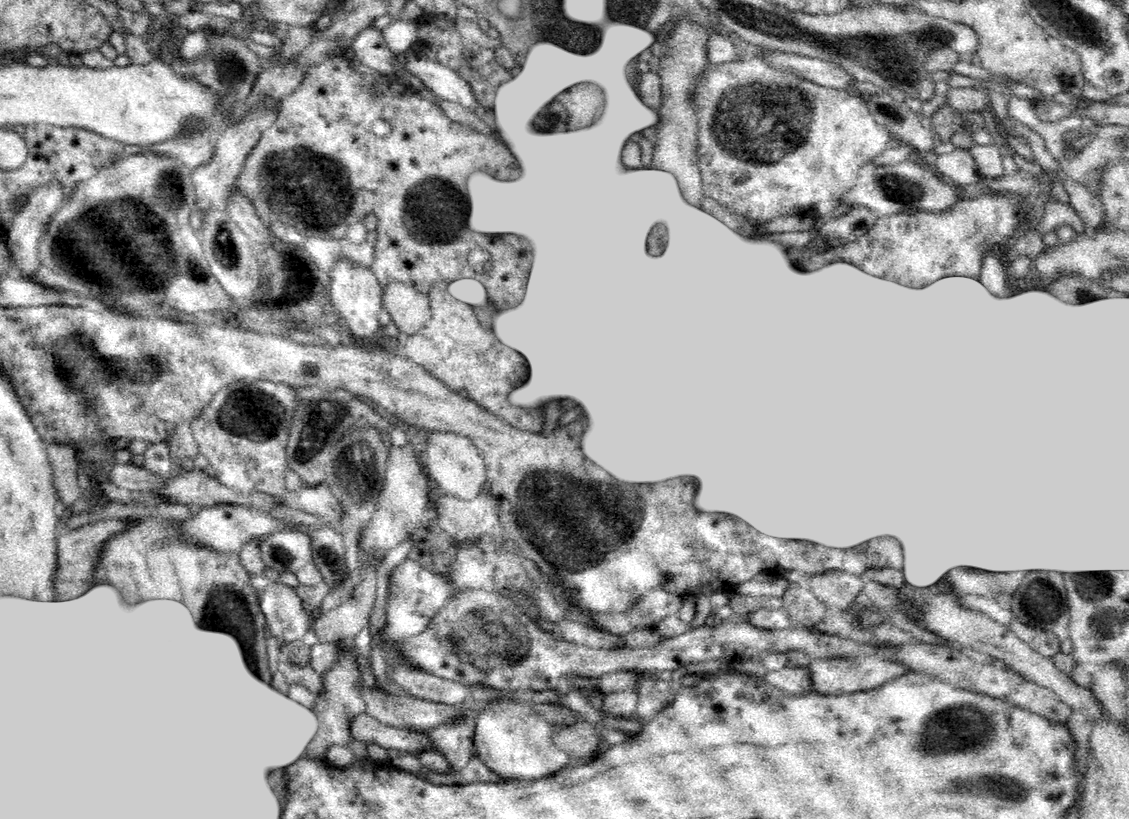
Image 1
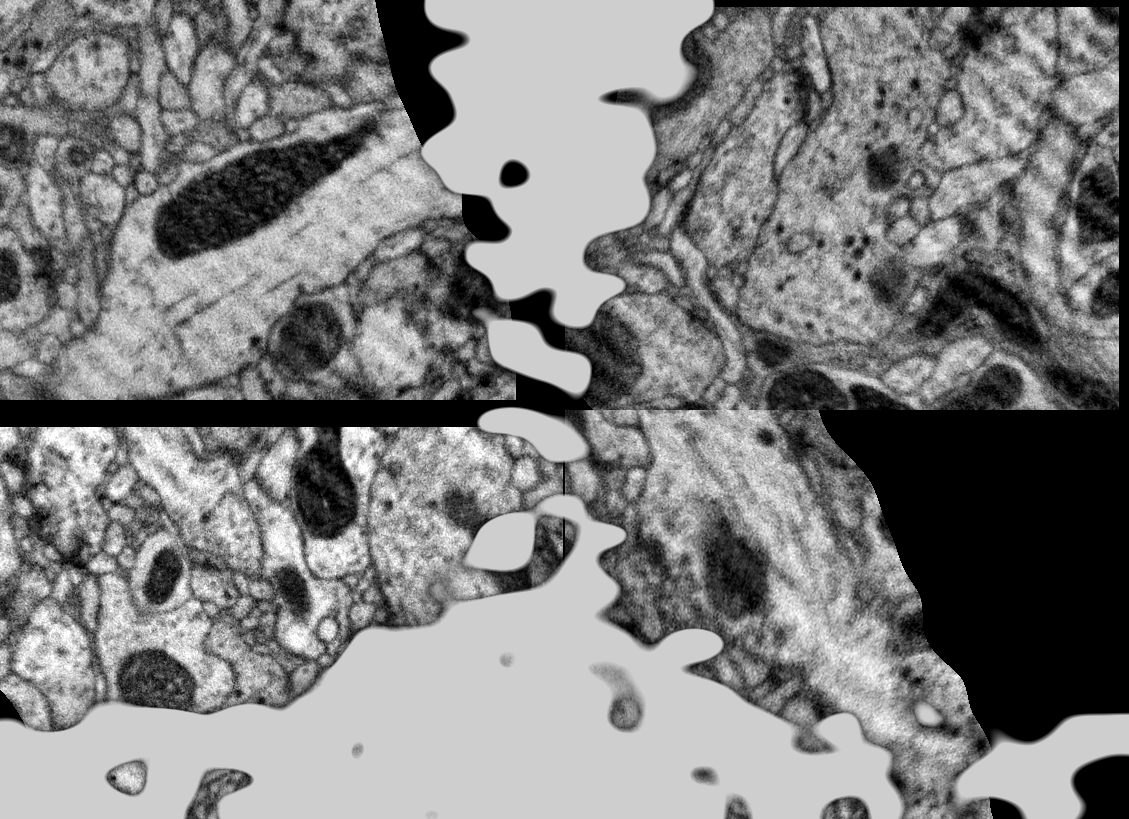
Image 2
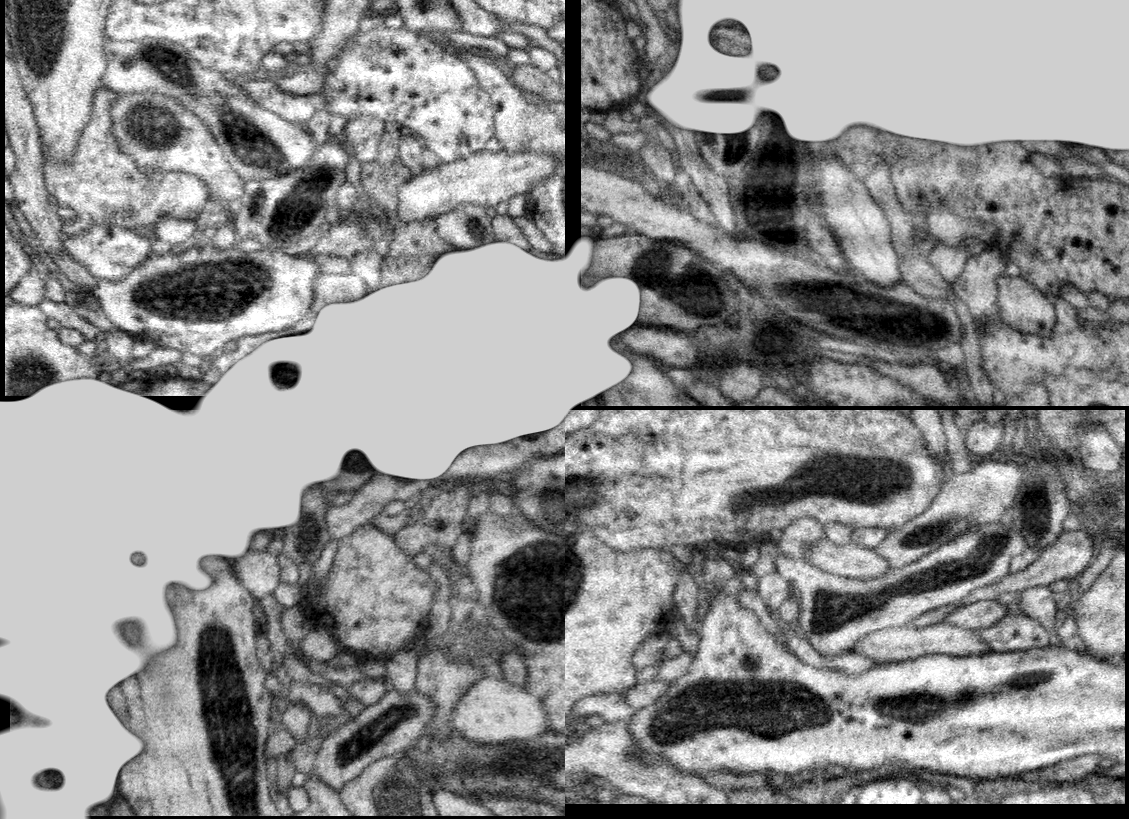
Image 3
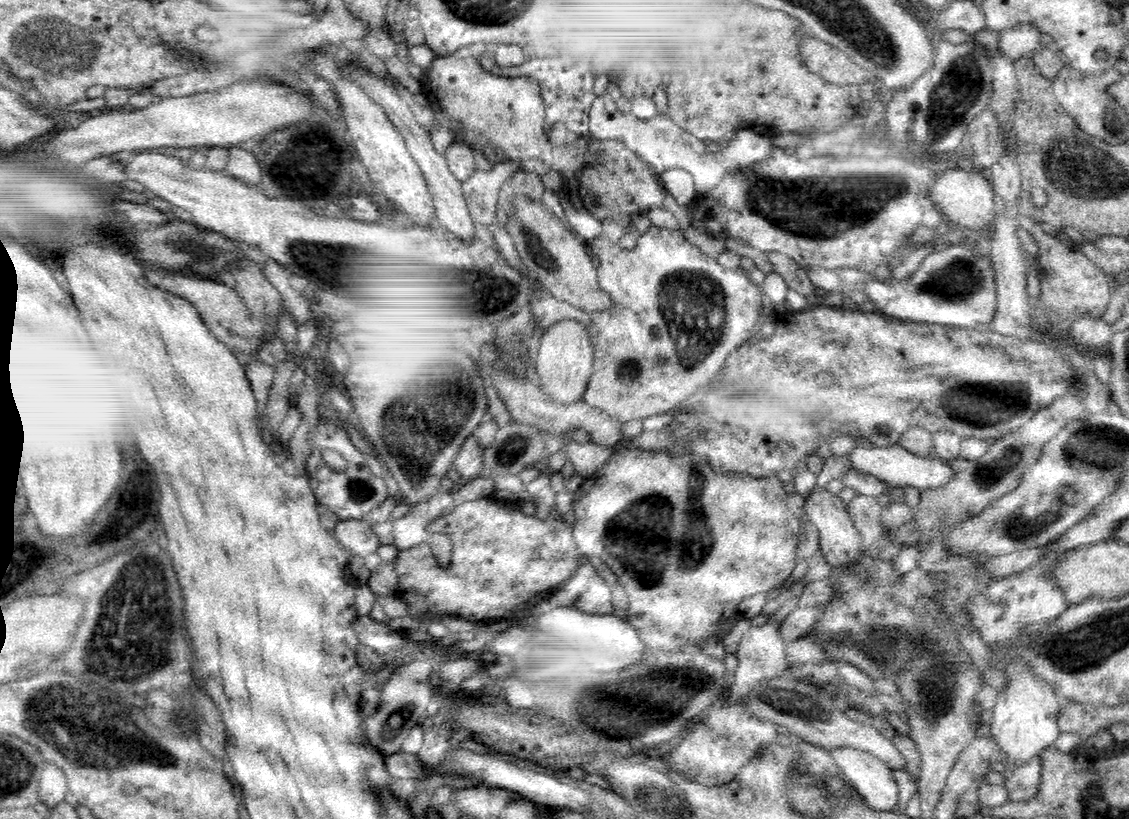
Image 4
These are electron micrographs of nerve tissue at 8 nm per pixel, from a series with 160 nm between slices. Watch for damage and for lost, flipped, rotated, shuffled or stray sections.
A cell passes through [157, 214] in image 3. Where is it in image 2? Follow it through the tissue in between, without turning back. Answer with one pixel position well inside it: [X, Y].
[876, 43]

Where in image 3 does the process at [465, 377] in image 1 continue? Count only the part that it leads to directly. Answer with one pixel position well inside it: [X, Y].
[1120, 393]

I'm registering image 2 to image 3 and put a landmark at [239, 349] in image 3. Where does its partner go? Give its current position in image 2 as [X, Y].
[332, 565]

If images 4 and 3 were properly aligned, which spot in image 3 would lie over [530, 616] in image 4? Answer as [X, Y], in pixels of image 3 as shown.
[407, 658]

